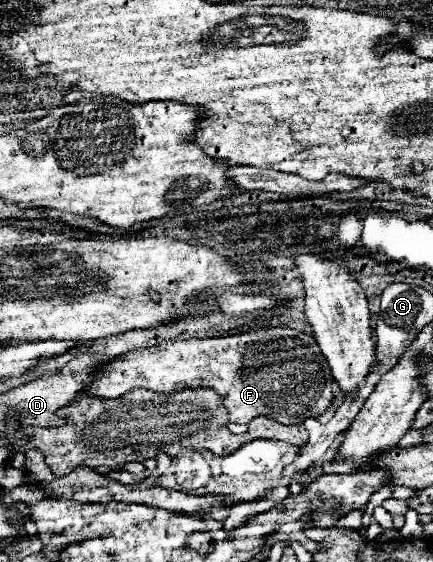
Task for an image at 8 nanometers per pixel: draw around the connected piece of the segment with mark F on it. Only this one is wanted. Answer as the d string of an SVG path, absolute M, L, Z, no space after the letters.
M266 326L228 336L170 340L126 352L114 358L82 394L118 398L130 388L148 388L162 394L182 388L214 388L230 410L230 422L234 424L250 422L254 416L270 416L292 426L326 412L332 404L330 386L332 376L314 336L294 328Z

